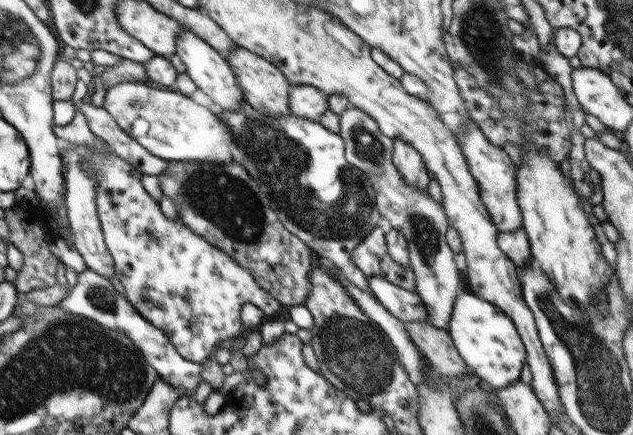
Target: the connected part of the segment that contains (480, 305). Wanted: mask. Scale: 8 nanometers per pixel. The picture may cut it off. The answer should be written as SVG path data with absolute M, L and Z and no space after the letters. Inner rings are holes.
M462 290L456 297L447 333L473 375L491 388L501 390L520 379L527 358L526 349L512 319L496 305Z

